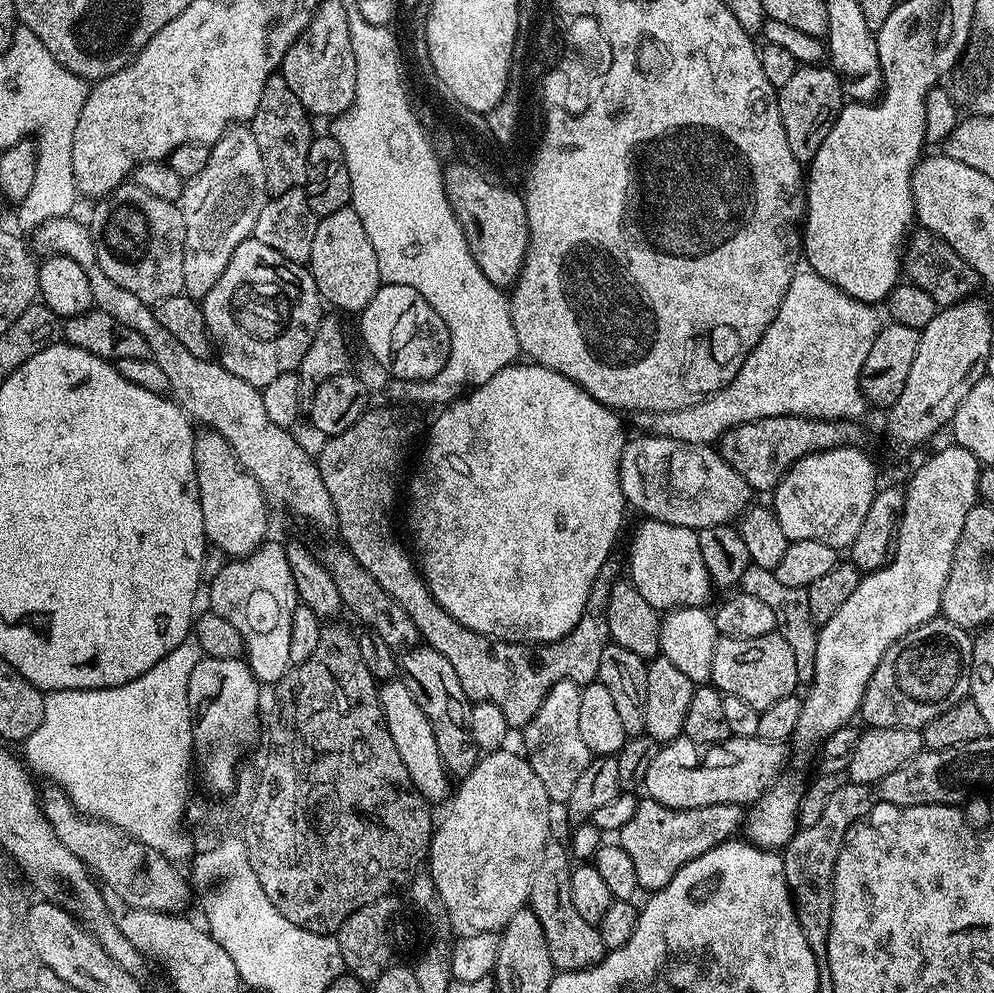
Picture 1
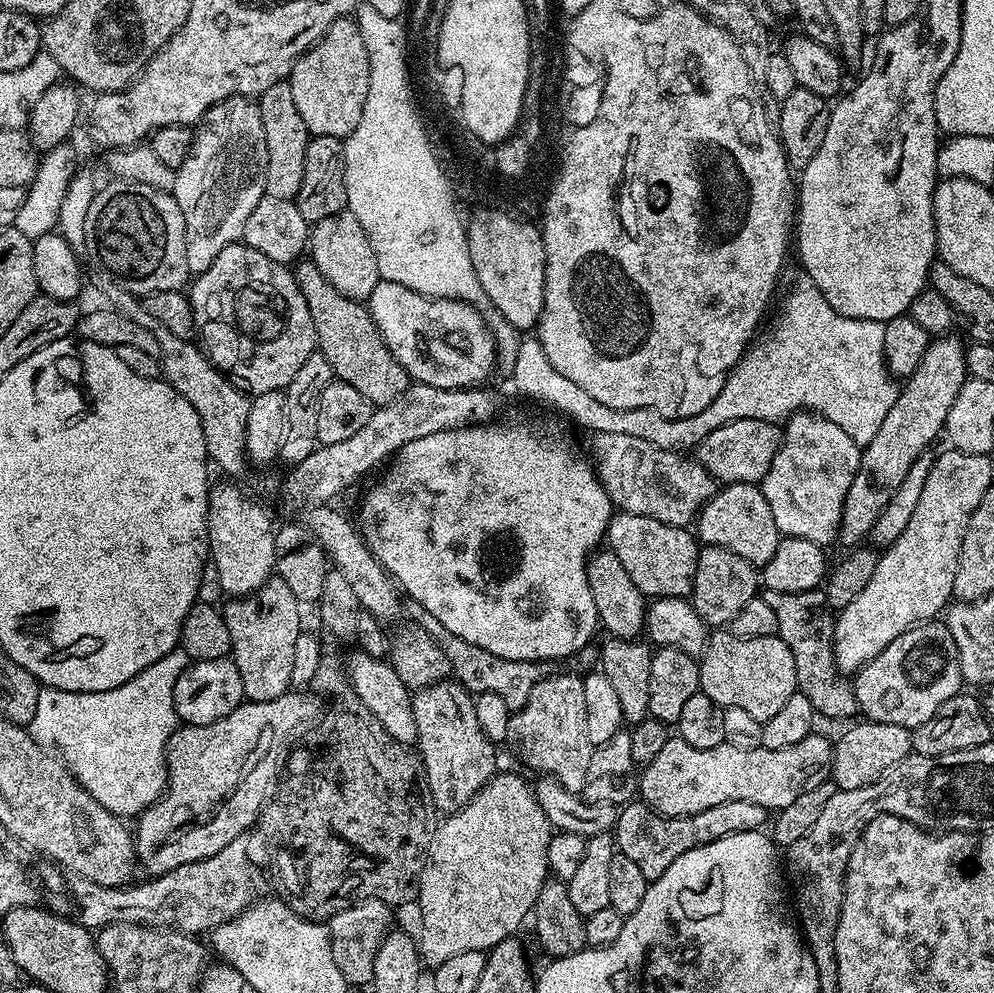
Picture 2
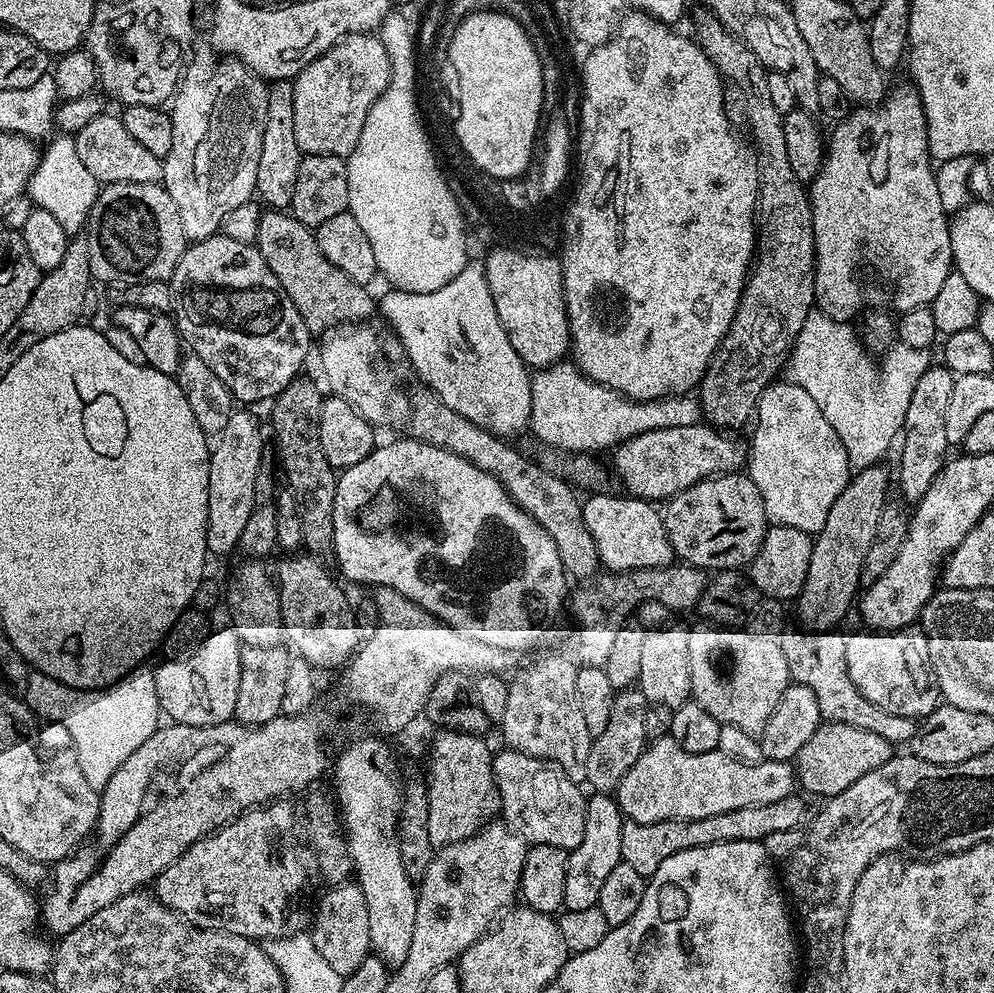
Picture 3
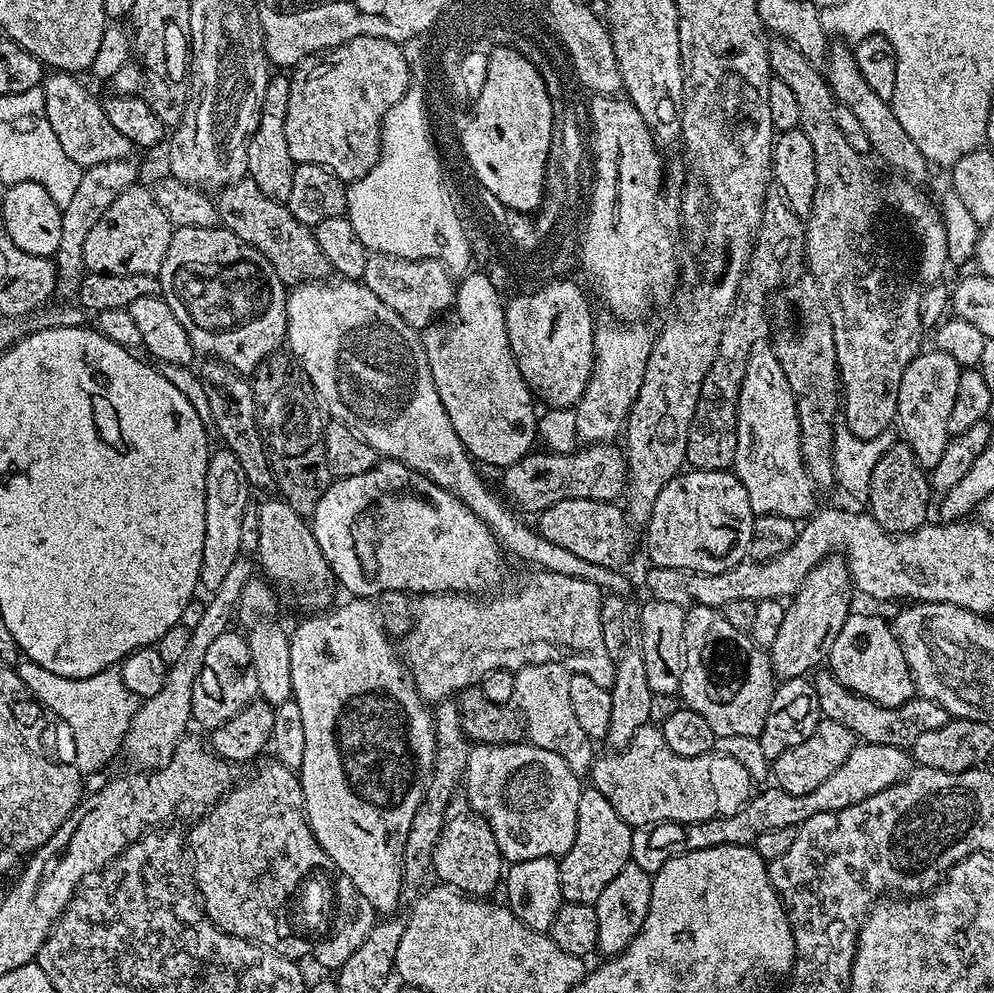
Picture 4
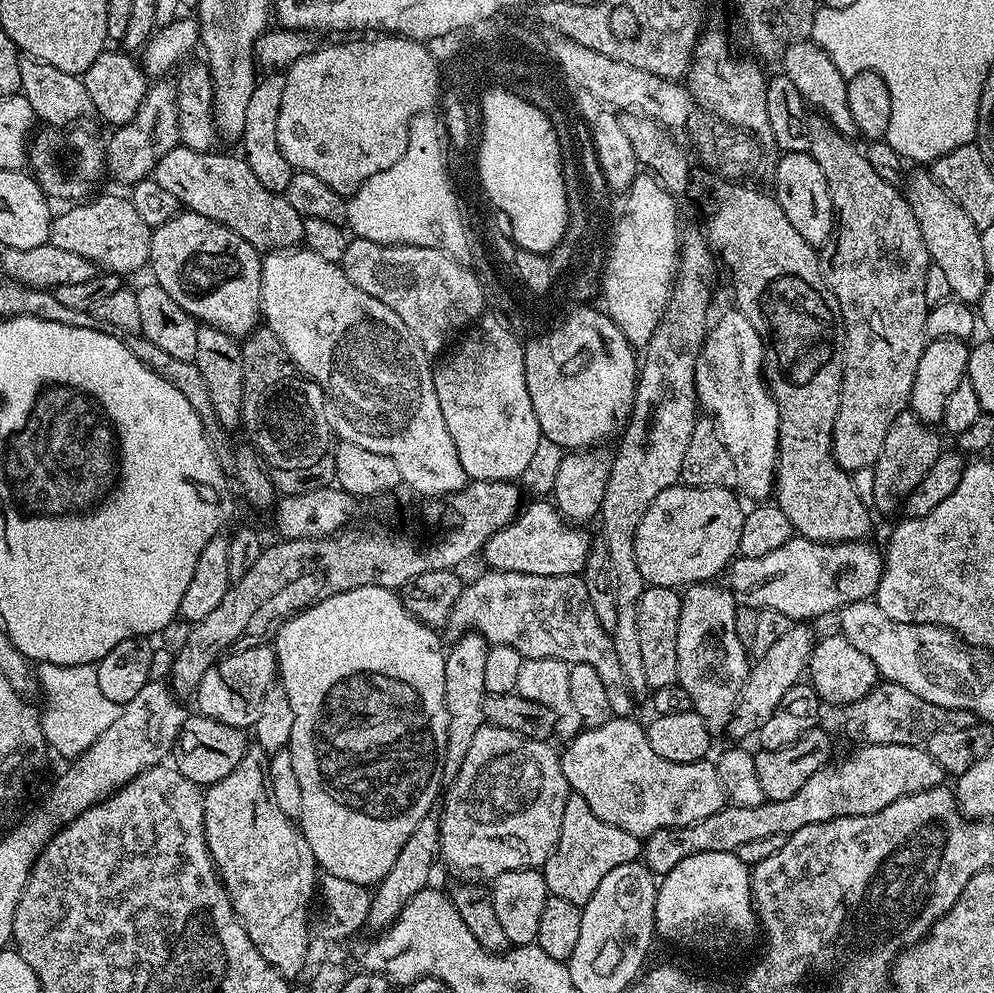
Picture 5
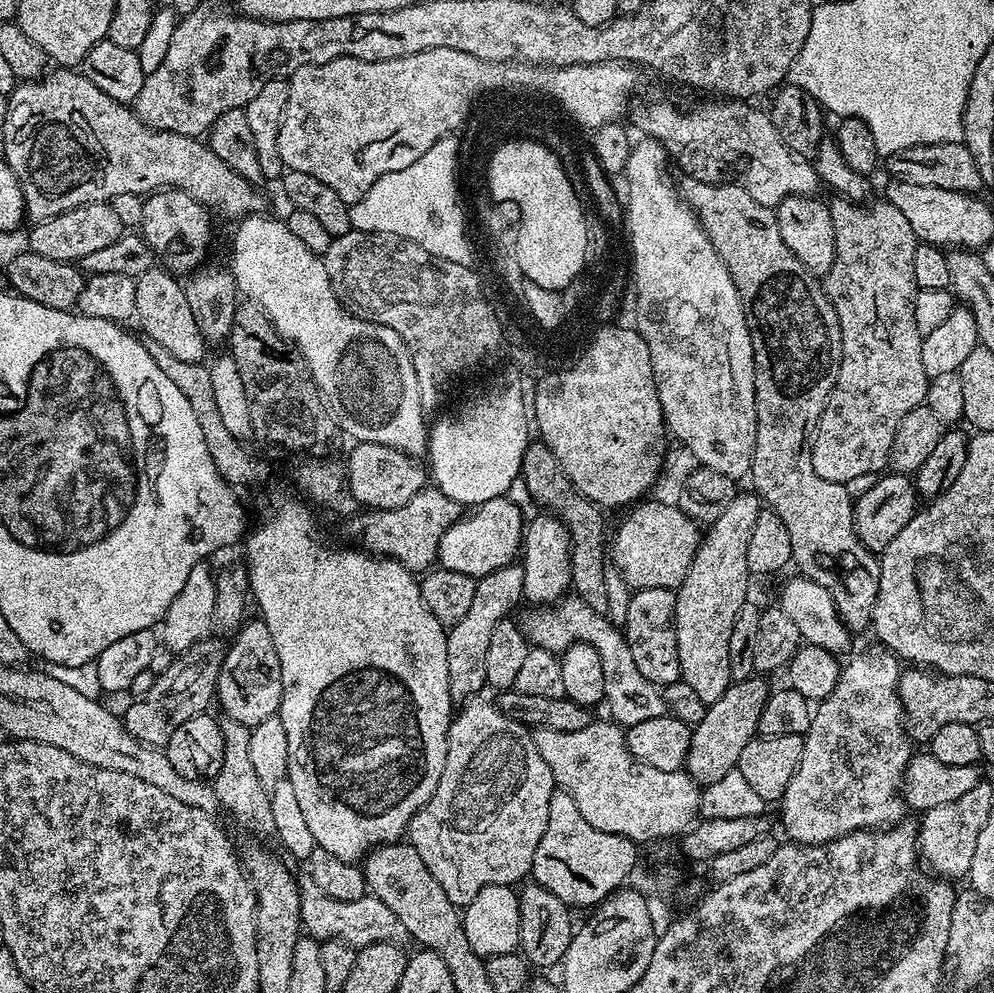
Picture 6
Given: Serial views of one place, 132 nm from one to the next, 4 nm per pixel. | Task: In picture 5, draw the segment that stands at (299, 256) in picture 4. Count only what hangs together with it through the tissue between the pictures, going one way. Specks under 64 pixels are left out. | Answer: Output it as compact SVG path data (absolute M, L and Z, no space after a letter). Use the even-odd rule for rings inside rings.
M177 146L158 162L154 179L170 190L189 212L197 212L238 234L258 250L295 248L304 238L304 217L279 192L266 190L239 155L219 156L216 150L199 152Z

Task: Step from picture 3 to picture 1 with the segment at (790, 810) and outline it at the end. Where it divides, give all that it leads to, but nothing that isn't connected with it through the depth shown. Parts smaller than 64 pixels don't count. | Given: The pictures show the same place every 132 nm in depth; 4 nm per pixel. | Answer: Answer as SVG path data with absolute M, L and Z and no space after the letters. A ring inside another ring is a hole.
M651 798L640 800L634 818L618 833L620 847L630 854L636 871L636 883L645 893L665 888L670 880L694 858L725 843L742 820L738 804L715 804L701 808L671 808ZM737 823L737 824L736 824Z

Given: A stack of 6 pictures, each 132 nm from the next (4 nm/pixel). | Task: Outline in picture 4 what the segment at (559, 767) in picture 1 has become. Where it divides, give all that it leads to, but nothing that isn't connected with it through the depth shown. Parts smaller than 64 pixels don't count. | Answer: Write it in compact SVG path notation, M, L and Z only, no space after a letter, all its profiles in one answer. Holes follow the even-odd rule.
M531 664L519 668L515 674L514 707L524 721L527 743L558 754L558 758L562 758L562 762L566 762L566 766L570 766L576 776L587 777L594 751L592 752L593 745L586 730L582 730L570 702L570 678L573 673L560 664Z

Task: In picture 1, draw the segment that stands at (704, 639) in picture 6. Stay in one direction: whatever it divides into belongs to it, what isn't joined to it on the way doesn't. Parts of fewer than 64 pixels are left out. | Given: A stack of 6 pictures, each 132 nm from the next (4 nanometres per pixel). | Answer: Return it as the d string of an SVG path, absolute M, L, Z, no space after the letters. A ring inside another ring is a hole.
M778 634L745 640L717 639L711 681L721 693L742 698L742 702L759 709L793 695L800 684L794 650Z

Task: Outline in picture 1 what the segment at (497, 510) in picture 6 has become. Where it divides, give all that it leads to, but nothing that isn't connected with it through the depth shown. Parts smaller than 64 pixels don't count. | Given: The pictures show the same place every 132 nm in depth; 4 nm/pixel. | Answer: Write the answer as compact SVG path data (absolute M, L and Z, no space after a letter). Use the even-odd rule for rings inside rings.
M641 519L632 538L628 568L632 571L630 584L650 604L667 614L680 608L707 605L714 583L700 553L700 533L686 526L674 526L661 520Z

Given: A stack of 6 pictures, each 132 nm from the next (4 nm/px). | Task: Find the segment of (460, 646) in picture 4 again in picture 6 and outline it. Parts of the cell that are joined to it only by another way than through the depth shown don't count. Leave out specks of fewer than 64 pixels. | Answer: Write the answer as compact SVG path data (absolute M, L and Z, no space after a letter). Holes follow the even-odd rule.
M575 594L565 595L555 601L554 606L532 606L527 610L529 612L524 616L524 624L522 620L522 631L527 636L529 645L557 654L565 652L572 644L589 644L598 650L606 681L604 704L608 708L607 715L615 723L630 729L638 726L638 722L646 722L646 718L665 715L660 688L638 670L623 631L610 623L605 613L590 610L590 606L586 606L586 602L582 602L582 598Z

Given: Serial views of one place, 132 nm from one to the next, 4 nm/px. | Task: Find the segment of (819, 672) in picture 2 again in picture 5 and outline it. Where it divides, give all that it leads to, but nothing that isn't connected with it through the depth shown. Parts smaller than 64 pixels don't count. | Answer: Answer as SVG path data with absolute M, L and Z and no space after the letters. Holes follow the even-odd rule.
M877 683L870 694L858 698L858 702L843 705L844 732L856 742L870 744L893 744L894 746L923 745L939 728L961 728L978 723L976 715L957 708L940 708L934 702L926 702L918 698L918 694L910 694L906 686Z

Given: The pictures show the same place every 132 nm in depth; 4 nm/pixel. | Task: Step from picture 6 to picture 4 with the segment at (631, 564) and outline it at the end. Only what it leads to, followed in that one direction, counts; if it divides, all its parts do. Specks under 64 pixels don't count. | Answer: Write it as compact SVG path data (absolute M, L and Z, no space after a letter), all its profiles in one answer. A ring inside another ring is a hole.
M684 470L676 476L658 494L654 510L650 514L646 531L648 531L648 556L657 568L681 568L691 572L718 574L730 570L730 566L741 564L748 556L750 534L754 530L757 515L750 506L746 486L736 477L735 471L701 472Z

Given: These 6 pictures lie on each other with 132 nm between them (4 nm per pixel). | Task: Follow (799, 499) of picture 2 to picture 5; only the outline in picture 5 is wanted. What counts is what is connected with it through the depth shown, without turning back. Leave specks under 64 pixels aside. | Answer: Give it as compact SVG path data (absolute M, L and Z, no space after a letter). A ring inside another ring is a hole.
M731 310L720 321L713 323L709 327L705 337L704 345L698 349L696 353L696 399L698 401L699 407L704 408L708 412L716 412L714 415L714 423L717 432L720 433L720 441L726 446L726 450L730 454L730 458L734 462L734 470L736 471L735 483L740 484L739 491L752 499L752 502L764 502L773 495L774 485L776 482L776 455L778 454L778 406L774 402L772 393L769 392L767 384L764 383L764 377L762 375L762 369L764 367L764 343L760 341L759 334L754 330L754 326L750 326L750 322L744 315L738 310Z

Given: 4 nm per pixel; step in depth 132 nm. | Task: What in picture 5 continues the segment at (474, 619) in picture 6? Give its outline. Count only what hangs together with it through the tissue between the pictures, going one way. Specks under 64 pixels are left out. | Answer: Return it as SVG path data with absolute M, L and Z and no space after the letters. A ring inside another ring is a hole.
M474 630L461 633L454 646L445 653L445 695L446 695L446 754L444 755L444 780L450 782L462 768L462 758L470 750L474 734L483 728L486 721L482 714L482 702L487 695L483 681L483 669L486 666L486 654L489 643L484 636Z

